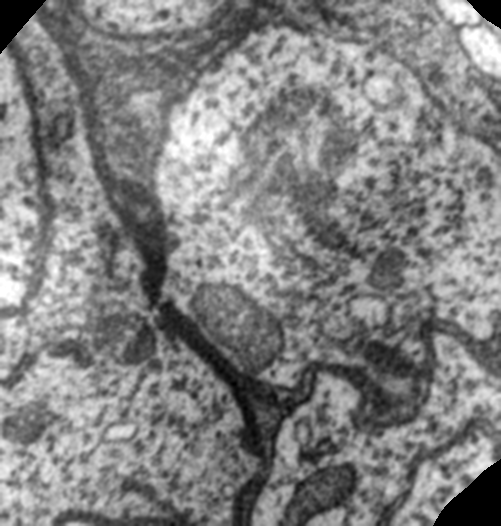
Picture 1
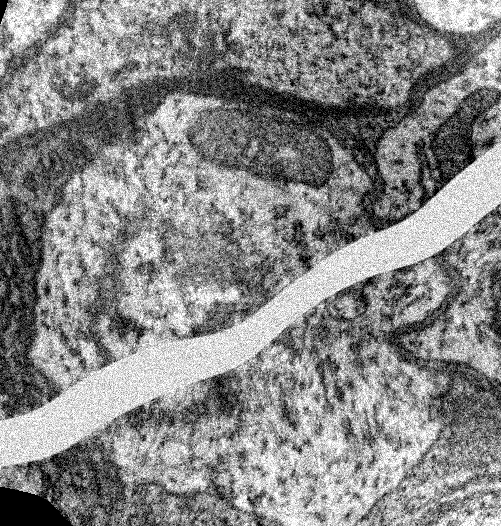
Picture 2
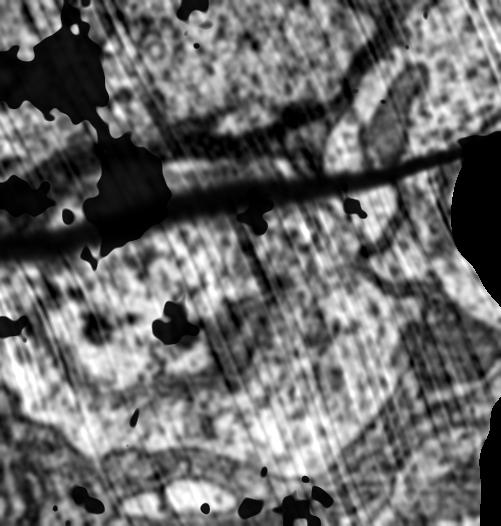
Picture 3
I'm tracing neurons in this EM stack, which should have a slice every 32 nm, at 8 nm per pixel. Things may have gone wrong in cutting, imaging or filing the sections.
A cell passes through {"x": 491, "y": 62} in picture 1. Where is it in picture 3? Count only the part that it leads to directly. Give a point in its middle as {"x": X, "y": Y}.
{"x": 198, "y": 496}

